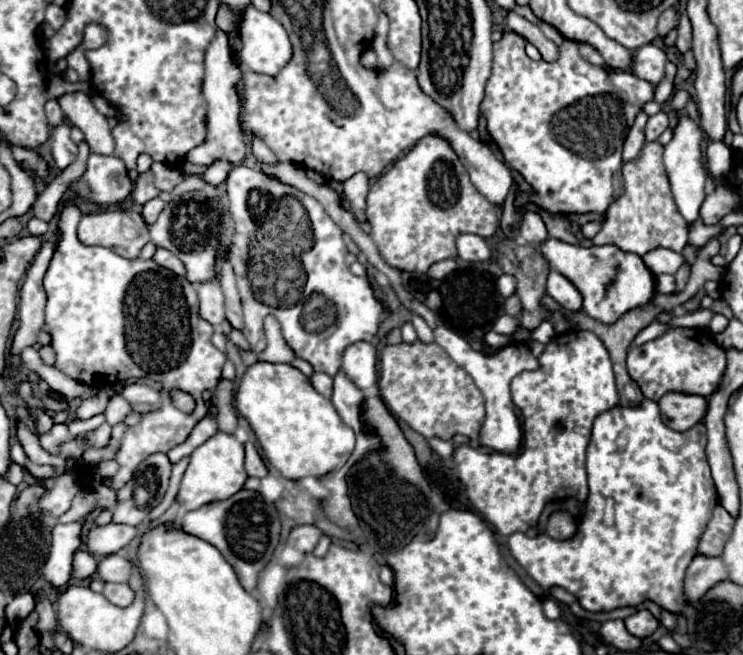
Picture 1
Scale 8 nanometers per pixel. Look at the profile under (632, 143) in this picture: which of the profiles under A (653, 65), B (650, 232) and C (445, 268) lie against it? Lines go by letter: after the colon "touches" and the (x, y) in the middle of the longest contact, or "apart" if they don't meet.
A: apart
B: touches (637, 154)
C: apart

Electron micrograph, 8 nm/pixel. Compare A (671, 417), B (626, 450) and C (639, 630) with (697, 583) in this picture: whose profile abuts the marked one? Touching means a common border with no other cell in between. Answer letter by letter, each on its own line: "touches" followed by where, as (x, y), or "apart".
A: apart
B: touches (683, 580)
C: apart

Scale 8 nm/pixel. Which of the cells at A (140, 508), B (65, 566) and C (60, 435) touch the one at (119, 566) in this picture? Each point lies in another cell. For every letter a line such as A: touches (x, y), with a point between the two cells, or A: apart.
A: apart
B: apart
C: apart

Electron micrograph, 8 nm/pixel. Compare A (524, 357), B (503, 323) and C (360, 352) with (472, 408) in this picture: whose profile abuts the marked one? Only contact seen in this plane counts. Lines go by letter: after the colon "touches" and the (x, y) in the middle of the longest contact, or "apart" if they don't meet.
A: touches (471, 379)
B: apart
C: touches (377, 368)

